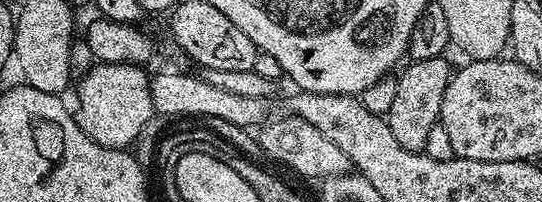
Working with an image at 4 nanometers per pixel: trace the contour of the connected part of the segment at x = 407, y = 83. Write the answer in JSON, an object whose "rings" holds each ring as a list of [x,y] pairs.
{"rings":[[[442,57],[416,59],[407,62],[397,72],[394,79],[395,97],[384,118],[388,129],[392,129],[396,141],[400,141],[400,145],[404,145],[404,149],[419,153],[425,152],[428,133],[431,131],[432,125],[440,122],[444,89],[452,74],[452,67],[449,67],[444,60],[445,58]]]}

